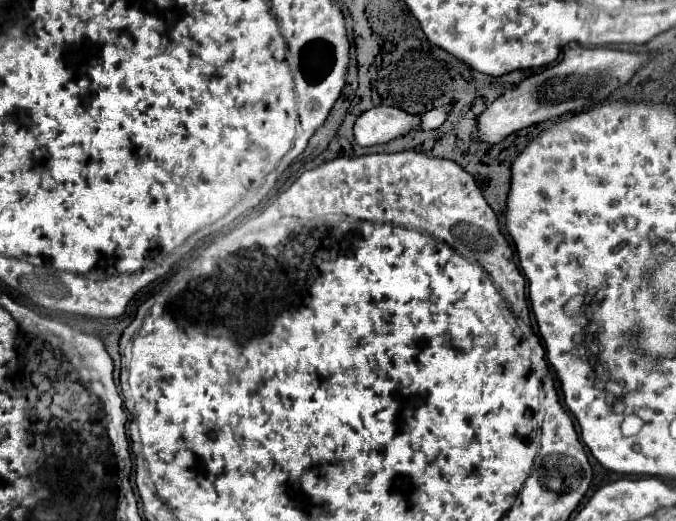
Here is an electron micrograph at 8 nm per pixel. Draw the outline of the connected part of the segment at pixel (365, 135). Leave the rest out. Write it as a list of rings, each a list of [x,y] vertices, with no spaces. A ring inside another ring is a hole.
[[[376,106],[364,112],[354,124],[354,136],[360,146],[386,144],[412,130],[418,130],[420,116],[406,114],[400,108]]]

